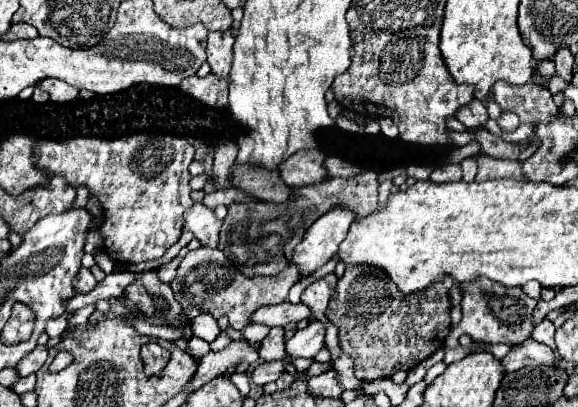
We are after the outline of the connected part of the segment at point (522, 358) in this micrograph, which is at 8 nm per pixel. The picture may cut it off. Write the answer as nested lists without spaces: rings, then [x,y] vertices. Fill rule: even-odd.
[[[528,338],[520,346],[514,346],[510,350],[502,358],[502,364],[504,364],[506,372],[514,372],[524,366],[554,366],[554,358],[556,356],[548,346],[538,344],[532,338]]]

